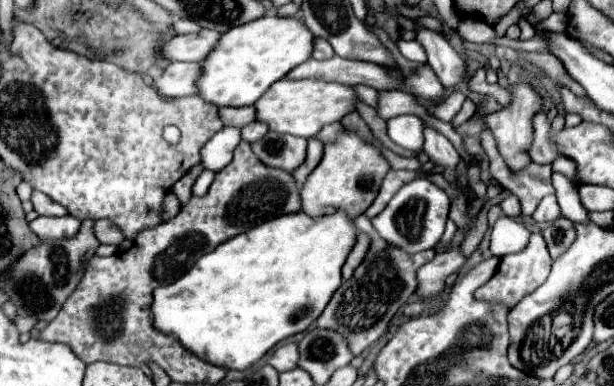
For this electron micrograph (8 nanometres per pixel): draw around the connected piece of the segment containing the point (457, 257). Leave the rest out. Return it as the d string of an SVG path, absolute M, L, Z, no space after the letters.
M458 247L444 251L444 253L436 253L436 257L430 263L426 263L418 269L416 297L426 301L426 299L432 299L438 293L442 293L446 287L446 277L450 273L454 273L456 269L462 269L464 263L466 263L466 257L460 253Z

